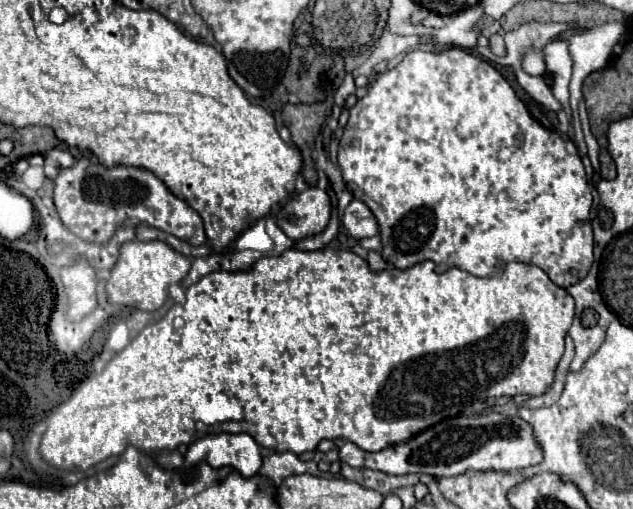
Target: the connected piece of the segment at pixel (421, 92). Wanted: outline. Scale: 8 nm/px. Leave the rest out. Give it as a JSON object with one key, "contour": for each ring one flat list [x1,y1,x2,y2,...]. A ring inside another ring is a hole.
{"contour":[[457,48,443,52,409,52,395,68,383,72,369,92,351,108,349,122,339,140,339,168,345,186,357,200,363,200,379,222,379,234,383,242,383,258,399,270,407,270,423,260,435,262,435,272,443,272,451,266,467,270,475,276,491,276,497,262,525,262,539,266,553,284,569,288,587,276,593,262,593,230,589,224,591,210,591,188,579,158,579,152,571,140,563,140,559,134,543,128,529,112,527,106,517,98,509,82,485,60]]}

